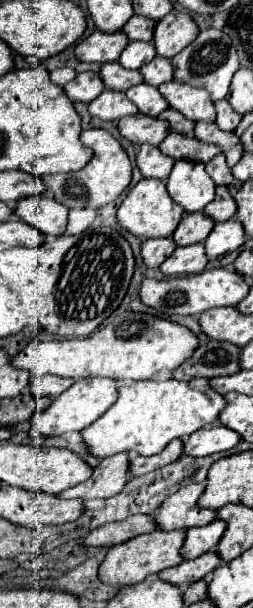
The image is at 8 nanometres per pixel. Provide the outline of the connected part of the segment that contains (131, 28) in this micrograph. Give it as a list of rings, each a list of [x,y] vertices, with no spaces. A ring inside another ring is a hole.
[[[133,16],[123,26],[123,32],[127,34],[129,40],[143,40],[143,42],[147,42],[147,40],[153,38],[153,28],[155,28],[155,22],[151,18]]]

